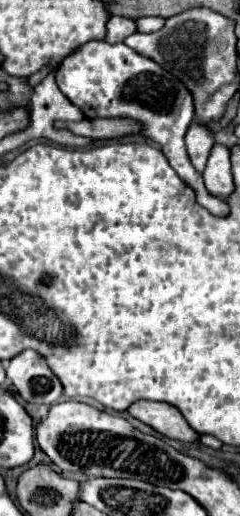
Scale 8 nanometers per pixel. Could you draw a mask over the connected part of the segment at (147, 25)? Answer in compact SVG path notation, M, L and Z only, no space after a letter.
M146 16L146 18L140 18L138 20L138 30L140 32L154 32L158 28L164 26L164 18L156 18L156 16Z

